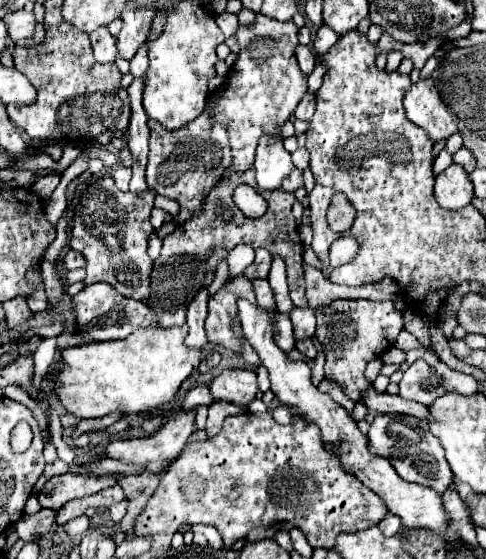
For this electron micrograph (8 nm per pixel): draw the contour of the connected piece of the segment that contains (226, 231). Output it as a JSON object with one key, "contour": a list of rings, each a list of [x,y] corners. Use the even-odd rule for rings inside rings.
{"contour":[[[250,168],[248,172],[232,172],[232,176],[228,180],[224,180],[224,184],[218,184],[208,194],[204,212],[200,216],[194,216],[186,224],[180,224],[170,236],[164,238],[162,256],[164,258],[178,258],[178,260],[174,264],[154,266],[154,270],[152,270],[150,306],[158,314],[160,326],[166,326],[166,328],[168,326],[182,326],[186,322],[186,308],[192,302],[192,296],[196,296],[198,288],[206,288],[206,286],[212,284],[214,274],[216,274],[216,266],[238,244],[250,244],[252,248],[266,248],[272,256],[280,256],[286,262],[286,268],[288,268],[288,286],[290,286],[290,298],[292,298],[294,306],[296,308],[308,308],[308,300],[304,296],[306,286],[304,286],[304,268],[302,268],[304,246],[298,238],[296,218],[292,216],[292,204],[294,204],[296,198],[294,198],[292,192],[284,192],[282,188],[278,188],[278,190],[258,190],[254,174],[256,174],[254,168]],[[238,184],[254,186],[268,200],[268,212],[262,218],[250,220],[234,206],[232,192]],[[210,200],[214,204],[228,206],[234,212],[234,218],[230,222],[224,222],[216,214],[216,210],[208,210]]]}

